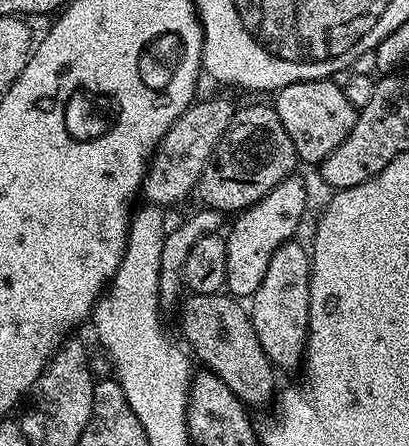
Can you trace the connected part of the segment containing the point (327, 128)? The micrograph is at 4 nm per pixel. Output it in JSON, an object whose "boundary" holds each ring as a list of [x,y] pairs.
{"boundary":[[[336,79],[308,80],[283,86],[275,93],[277,117],[284,139],[293,143],[297,156],[313,166],[320,165],[339,146],[357,121],[358,109],[348,100],[344,87]]]}

